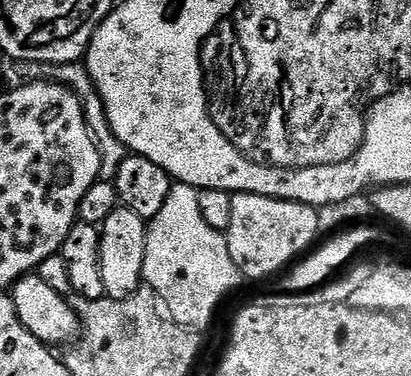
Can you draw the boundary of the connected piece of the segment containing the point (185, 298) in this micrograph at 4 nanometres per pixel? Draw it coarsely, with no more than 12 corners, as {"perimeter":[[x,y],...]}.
{"perimeter":[[197,187],[147,223],[143,281],[197,328],[242,282]]}

